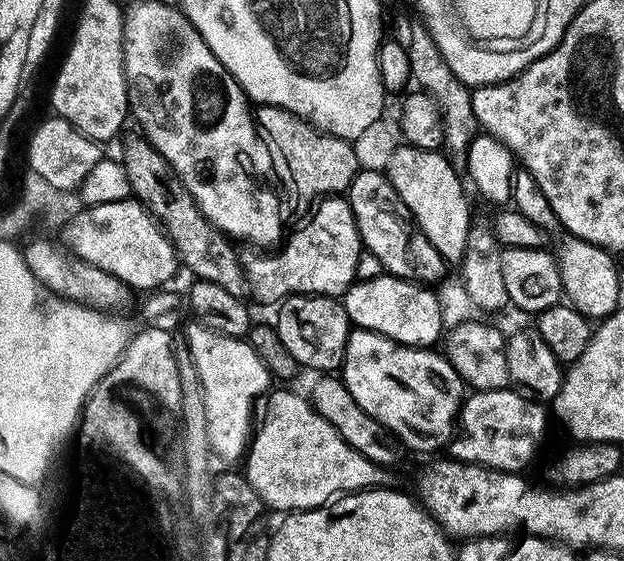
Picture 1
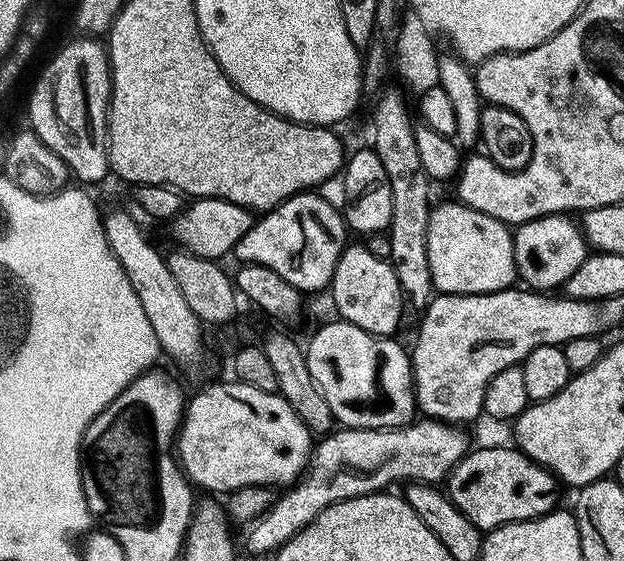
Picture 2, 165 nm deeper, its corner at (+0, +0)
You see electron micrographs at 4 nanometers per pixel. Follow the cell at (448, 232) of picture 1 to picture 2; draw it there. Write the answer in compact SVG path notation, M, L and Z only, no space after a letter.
M459 202L438 203L429 218L428 252L432 287L445 296L485 296L506 292L517 283L513 229Z

